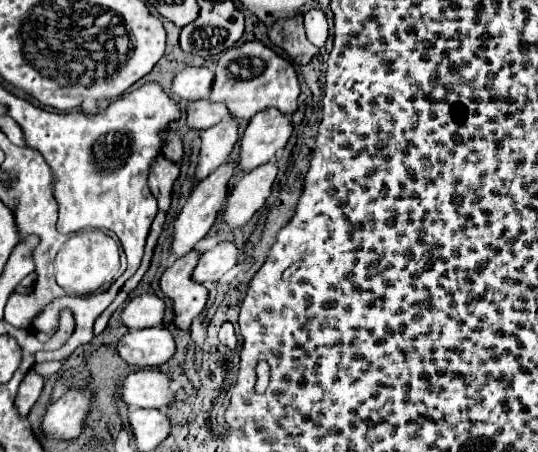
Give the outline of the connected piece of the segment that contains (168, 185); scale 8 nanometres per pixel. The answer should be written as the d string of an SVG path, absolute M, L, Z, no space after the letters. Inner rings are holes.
M159 156L155 168L151 168L149 188L151 188L151 194L157 198L161 212L167 212L171 206L171 194L173 194L173 184L177 176L179 176L179 166L173 162L167 162L163 156Z

